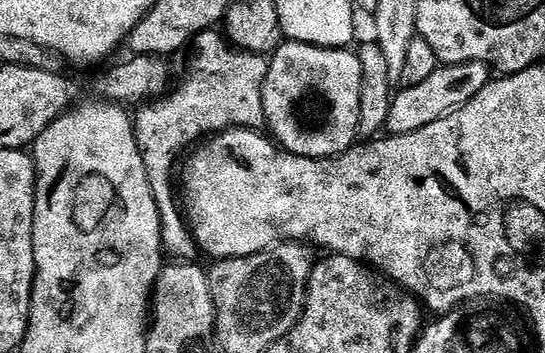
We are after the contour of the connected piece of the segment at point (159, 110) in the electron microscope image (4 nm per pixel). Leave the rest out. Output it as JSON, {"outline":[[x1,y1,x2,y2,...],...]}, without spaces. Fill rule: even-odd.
{"outline":[[215,28,192,38,189,53,191,59,187,62,183,79,180,82,178,79,173,89,163,97,140,105,136,109,139,111,133,114,135,139,145,164,145,172,149,176,149,188,153,188,153,200,157,200,161,216,163,252,168,259,180,262,191,262,194,254,197,254,197,247,177,201,176,183,175,186,171,183,171,177,177,174,175,161,179,153,225,130,259,132,267,125,263,85,267,79,268,59,264,55,232,46]]}

